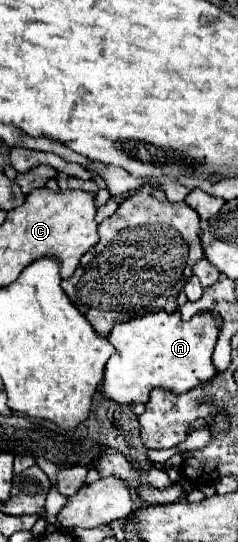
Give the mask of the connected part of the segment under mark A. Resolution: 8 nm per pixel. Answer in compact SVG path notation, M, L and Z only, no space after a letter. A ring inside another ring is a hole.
M156 312L156 314L146 314L140 318L134 318L126 324L118 324L112 328L108 340L114 346L114 354L110 356L108 364L106 364L106 372L104 372L104 384L102 384L102 392L106 398L118 402L118 404L146 404L150 390L156 386L162 386L166 390L172 392L188 392L204 382L208 382L210 378L214 378L218 374L218 370L212 364L212 350L216 346L220 334L220 326L216 322L216 318L212 314L196 314L190 320L182 320L180 312Z

